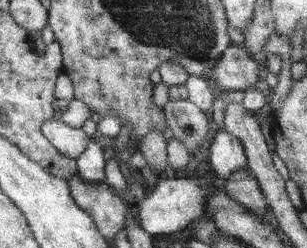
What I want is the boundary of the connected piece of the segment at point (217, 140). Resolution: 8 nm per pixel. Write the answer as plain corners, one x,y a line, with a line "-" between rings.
217,131
206,142
208,147
207,162
218,179
227,176
238,169
246,169
246,157
240,141
231,134

